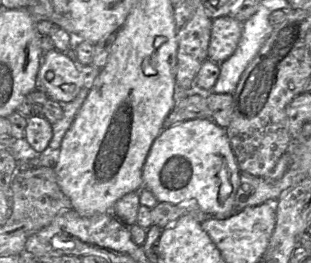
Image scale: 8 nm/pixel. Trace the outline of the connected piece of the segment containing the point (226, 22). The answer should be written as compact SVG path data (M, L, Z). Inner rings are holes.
M224 16L213 19L208 59L222 63L235 51L240 41L243 22L234 16Z

